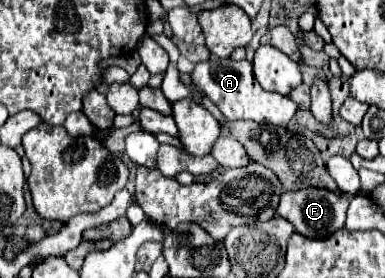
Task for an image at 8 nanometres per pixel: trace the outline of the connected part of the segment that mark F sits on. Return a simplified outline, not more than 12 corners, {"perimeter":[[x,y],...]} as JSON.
{"perimeter":[[281,193],[277,215],[321,239],[343,229],[349,195]]}

